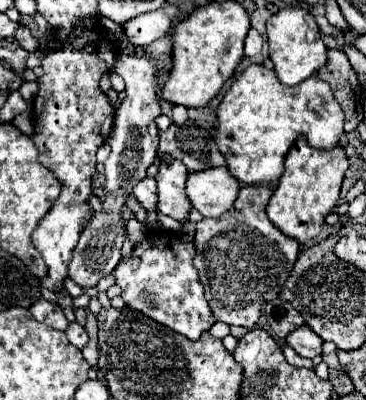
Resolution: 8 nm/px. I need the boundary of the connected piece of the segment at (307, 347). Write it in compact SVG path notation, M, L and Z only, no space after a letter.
M301 326L301 328L295 328L287 338L287 344L299 354L299 356L305 356L305 358L315 358L317 354L321 354L321 344L323 340L307 326Z

